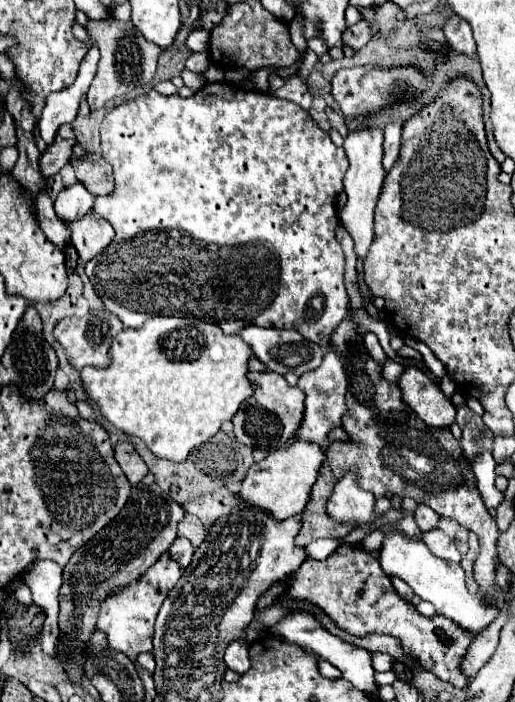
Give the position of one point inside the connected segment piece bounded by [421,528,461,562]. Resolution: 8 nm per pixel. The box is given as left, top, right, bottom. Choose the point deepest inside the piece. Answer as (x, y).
(437, 541)

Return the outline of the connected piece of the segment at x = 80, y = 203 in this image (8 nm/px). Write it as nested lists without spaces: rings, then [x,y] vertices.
[[[75,182],[73,186],[63,188],[59,192],[59,196],[55,198],[55,212],[59,214],[59,218],[71,222],[91,212],[93,204],[95,204],[95,196],[89,194],[81,182]]]

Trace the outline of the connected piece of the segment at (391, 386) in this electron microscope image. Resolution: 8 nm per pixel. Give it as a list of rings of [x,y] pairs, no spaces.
[[[343,320],[331,334],[329,346],[335,348],[335,352],[343,358],[345,362],[345,372],[349,378],[349,386],[347,386],[347,396],[345,396],[345,404],[347,404],[347,414],[343,416],[343,428],[349,434],[347,442],[333,442],[329,446],[327,452],[327,464],[321,468],[321,476],[315,482],[315,488],[311,492],[311,500],[307,502],[307,508],[303,510],[303,526],[301,532],[297,536],[297,544],[299,546],[307,546],[309,542],[317,540],[317,538],[345,538],[353,526],[351,524],[339,524],[335,520],[329,518],[327,514],[327,500],[333,492],[333,486],[339,482],[339,478],[343,478],[347,472],[355,472],[357,474],[357,484],[363,490],[373,492],[377,498],[379,496],[387,496],[387,494],[395,494],[395,496],[409,496],[415,502],[425,502],[429,504],[433,510],[439,512],[439,516],[447,516],[457,520],[461,526],[469,528],[471,532],[475,532],[479,536],[479,558],[475,562],[475,580],[481,588],[481,592],[491,592],[491,588],[495,588],[495,566],[497,566],[497,538],[499,538],[499,530],[497,530],[497,522],[495,518],[489,514],[489,510],[485,508],[485,502],[479,494],[479,490],[475,488],[475,476],[471,472],[471,464],[469,460],[463,456],[463,450],[459,446],[459,442],[453,438],[453,434],[447,428],[431,428],[427,426],[423,420],[419,422],[417,414],[403,402],[401,396],[401,388],[397,382],[387,382],[381,376],[383,366],[379,362],[375,362],[369,352],[359,346],[363,344],[361,334],[355,330],[351,320]]]

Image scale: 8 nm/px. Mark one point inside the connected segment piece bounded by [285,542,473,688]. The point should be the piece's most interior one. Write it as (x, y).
(350, 585)

